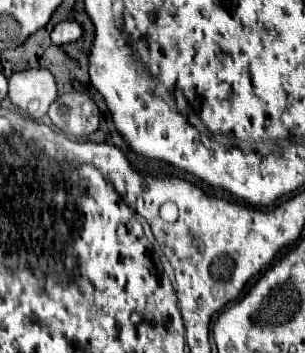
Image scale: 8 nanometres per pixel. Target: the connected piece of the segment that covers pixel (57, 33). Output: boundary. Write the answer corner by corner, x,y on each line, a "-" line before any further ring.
62,21
54,27
52,31
52,43
54,45
64,45
64,43
74,43
84,35
84,29
76,21

